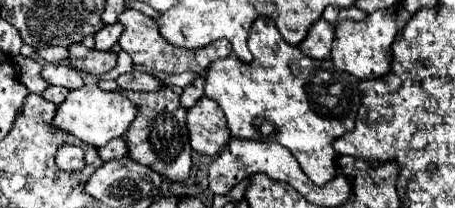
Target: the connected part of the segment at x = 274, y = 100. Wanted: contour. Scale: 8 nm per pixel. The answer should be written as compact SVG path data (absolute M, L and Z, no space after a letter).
M260 16L252 24L250 38L248 38L248 46L250 46L254 60L250 64L244 64L232 54L224 60L212 62L206 72L204 94L208 98L212 98L214 102L218 102L218 106L222 108L222 112L228 120L232 138L258 140L258 142L274 140L274 142L286 146L292 152L292 156L298 160L302 172L316 186L324 186L326 182L330 182L338 176L338 162L336 162L338 154L332 144L342 134L354 130L354 120L356 120L358 108L362 104L358 80L350 74L346 74L344 70L338 70L332 60L314 60L314 58L306 56L298 46L288 44L282 38L280 30L276 30L276 28L278 26L270 18Z

